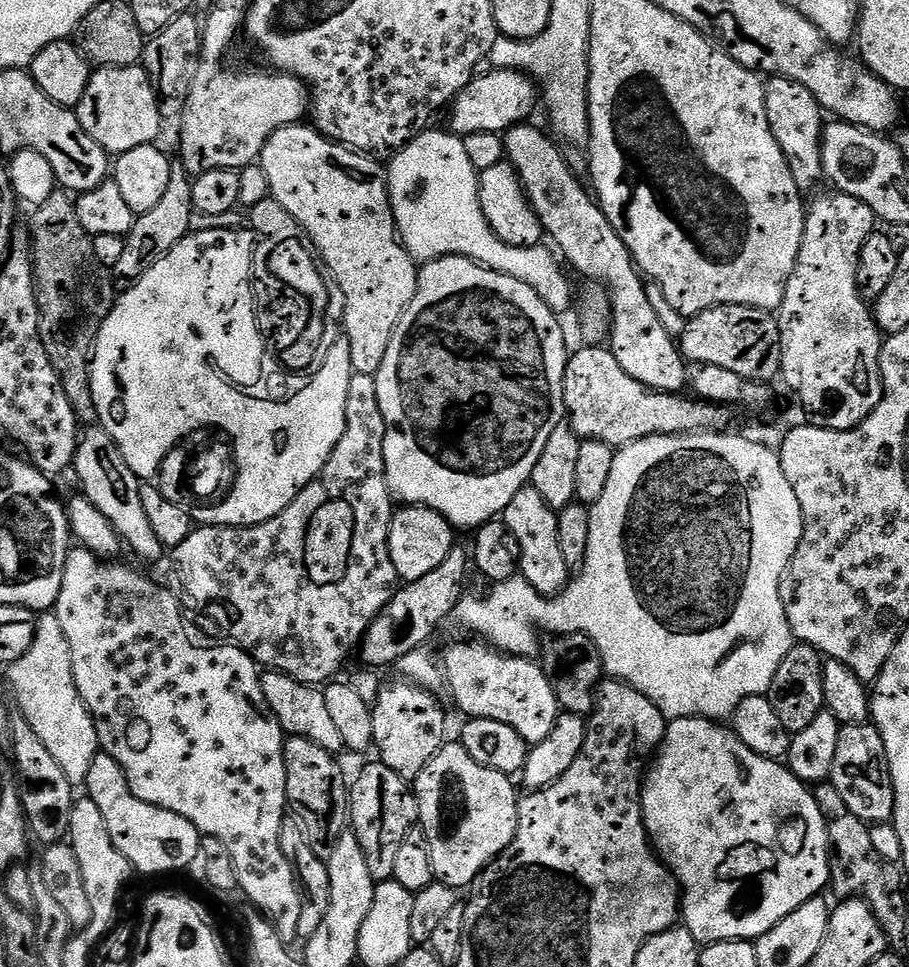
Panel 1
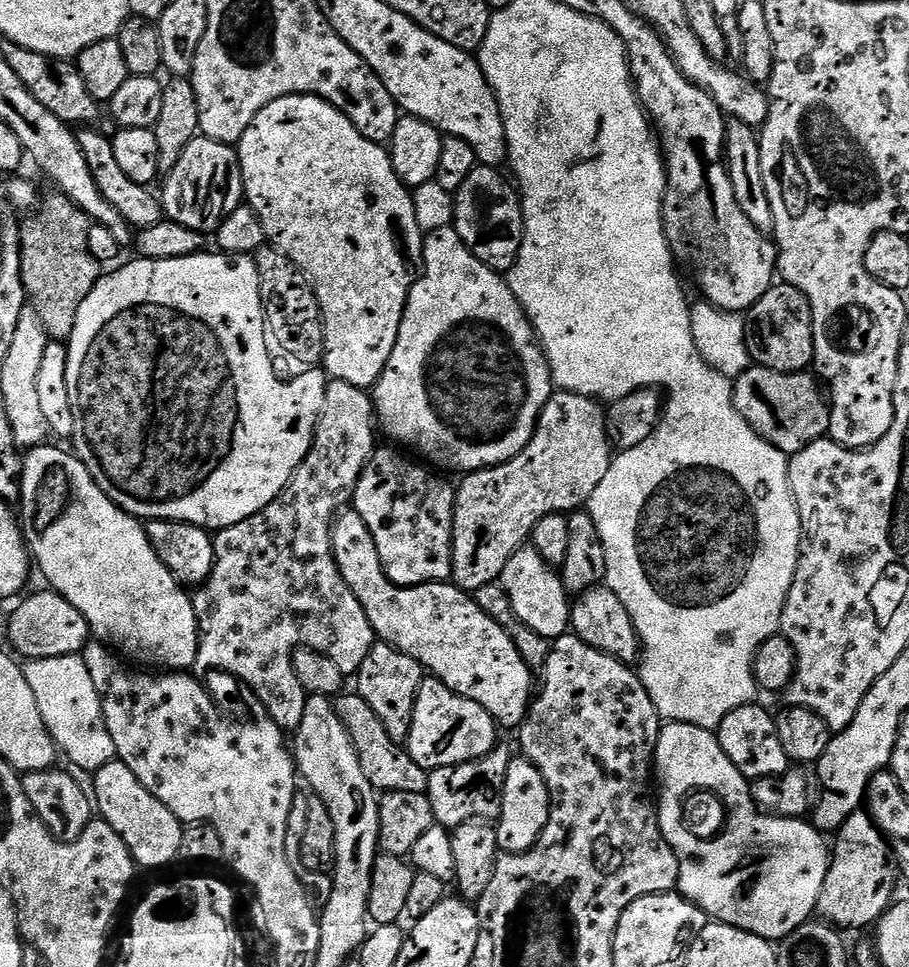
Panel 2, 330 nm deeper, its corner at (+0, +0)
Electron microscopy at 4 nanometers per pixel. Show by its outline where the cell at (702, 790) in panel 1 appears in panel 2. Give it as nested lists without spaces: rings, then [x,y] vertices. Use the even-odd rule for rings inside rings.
[[[668,722],[661,727],[660,737],[658,738],[658,746],[656,747],[656,758],[654,761],[654,784],[660,787],[660,804],[658,800],[658,819],[660,821],[660,832],[664,836],[664,840],[672,848],[672,853],[676,855],[676,861],[680,864],[680,879],[678,881],[678,892],[679,895],[683,896],[685,900],[690,900],[692,903],[697,904],[704,913],[707,914],[713,921],[721,924],[729,924],[734,926],[738,930],[746,930],[750,934],[758,934],[764,940],[771,940],[773,942],[779,942],[784,939],[785,936],[789,936],[794,930],[798,930],[798,926],[809,923],[813,919],[814,913],[816,912],[816,903],[822,892],[822,886],[824,885],[824,879],[828,873],[828,865],[830,863],[830,848],[826,843],[824,845],[825,837],[821,835],[819,831],[811,823],[805,822],[800,818],[789,818],[787,816],[774,816],[756,807],[755,802],[752,800],[752,789],[750,787],[750,781],[747,776],[738,770],[730,758],[726,758],[726,752],[722,750],[720,745],[720,739],[716,737],[715,731],[710,728],[703,728],[702,726],[694,726],[693,724],[678,724],[675,722]]]

